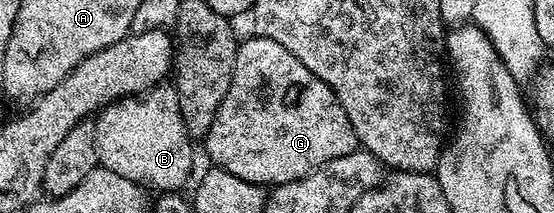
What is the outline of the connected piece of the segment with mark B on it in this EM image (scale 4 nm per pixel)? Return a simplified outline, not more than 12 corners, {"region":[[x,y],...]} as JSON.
{"region":[[176,86],[94,117],[103,168],[180,191],[193,138]]}

